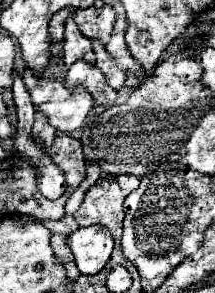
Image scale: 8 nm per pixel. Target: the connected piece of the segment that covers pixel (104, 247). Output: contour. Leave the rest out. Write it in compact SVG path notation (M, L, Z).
M87 226L69 234L69 248L81 274L99 274L111 258L113 236L105 226Z

